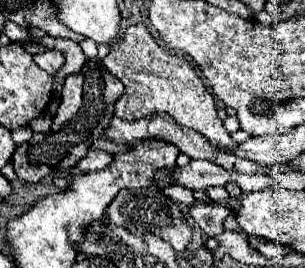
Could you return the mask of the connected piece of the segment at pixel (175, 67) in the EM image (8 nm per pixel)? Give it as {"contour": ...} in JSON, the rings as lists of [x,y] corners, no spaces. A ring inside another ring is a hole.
{"contour":[[[144,25],[128,27],[124,37],[112,47],[114,49],[104,57],[104,67],[124,83],[124,95],[116,101],[116,117],[136,121],[152,113],[164,111],[180,125],[196,129],[216,145],[228,149],[238,147],[238,143],[230,137],[222,119],[216,113],[214,97],[208,93],[190,63],[186,59],[170,55],[162,45],[156,43],[152,33]]]}

